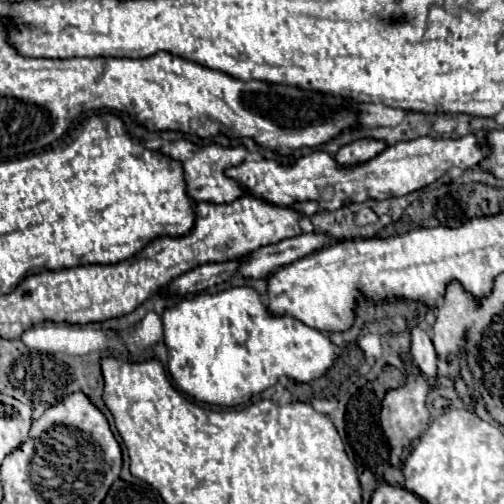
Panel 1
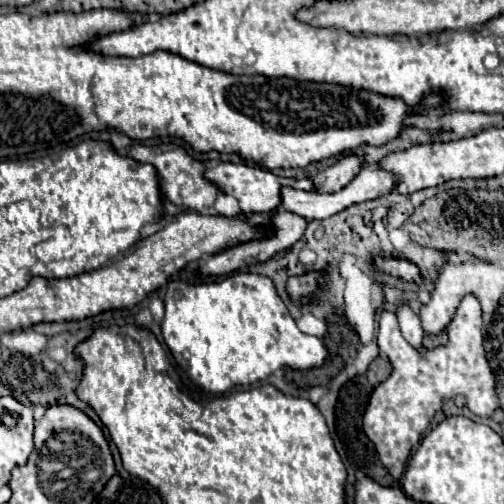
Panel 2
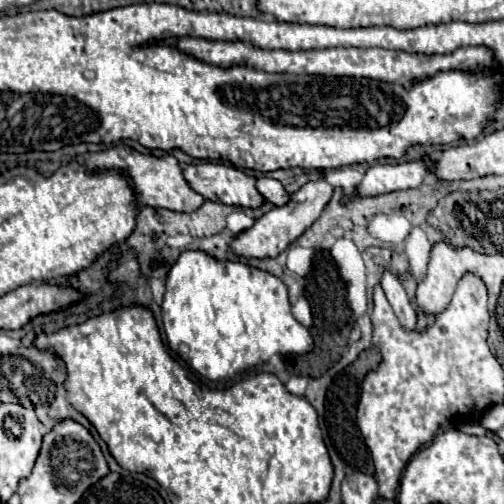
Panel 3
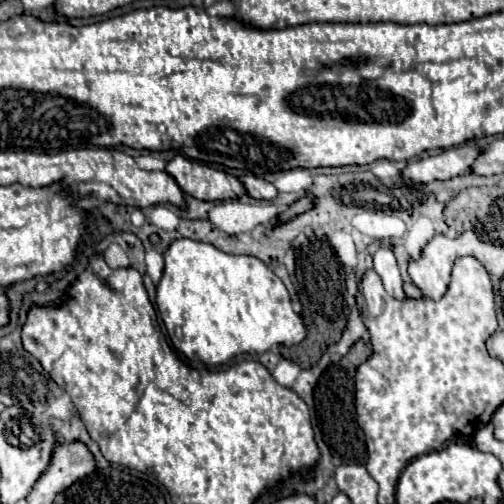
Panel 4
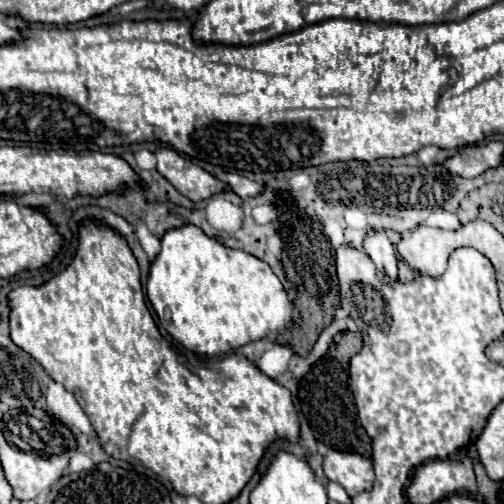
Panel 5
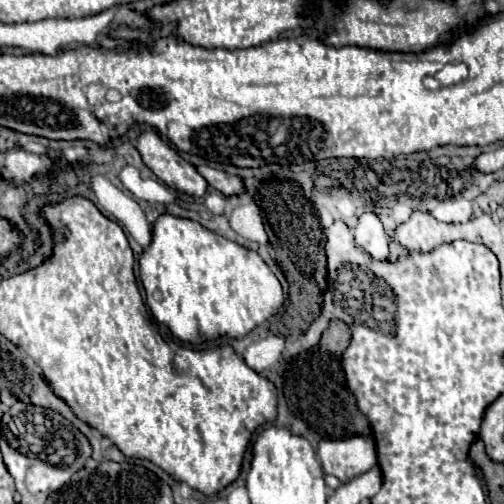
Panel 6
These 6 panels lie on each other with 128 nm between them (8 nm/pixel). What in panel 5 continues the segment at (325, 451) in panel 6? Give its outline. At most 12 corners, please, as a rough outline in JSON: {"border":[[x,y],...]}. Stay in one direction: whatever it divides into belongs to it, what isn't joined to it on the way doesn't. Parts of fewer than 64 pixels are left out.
{"border":[[328,452],[324,474],[348,496],[372,490],[372,462]]}

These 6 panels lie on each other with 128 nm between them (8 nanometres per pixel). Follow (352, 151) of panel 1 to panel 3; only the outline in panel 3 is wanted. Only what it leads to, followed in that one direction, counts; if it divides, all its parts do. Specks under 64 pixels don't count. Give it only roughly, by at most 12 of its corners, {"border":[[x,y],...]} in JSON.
{"border":[[306,182],[284,208],[230,242],[244,258],[274,258],[318,220],[334,186]]}

